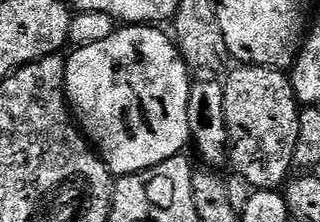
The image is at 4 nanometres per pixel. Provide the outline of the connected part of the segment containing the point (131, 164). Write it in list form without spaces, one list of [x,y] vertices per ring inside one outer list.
[[[127,24],[109,40],[72,49],[66,59],[67,100],[84,135],[93,143],[112,175],[136,174],[153,168],[174,154],[184,153],[192,141],[186,108],[193,74],[170,33],[162,34],[155,24]]]

